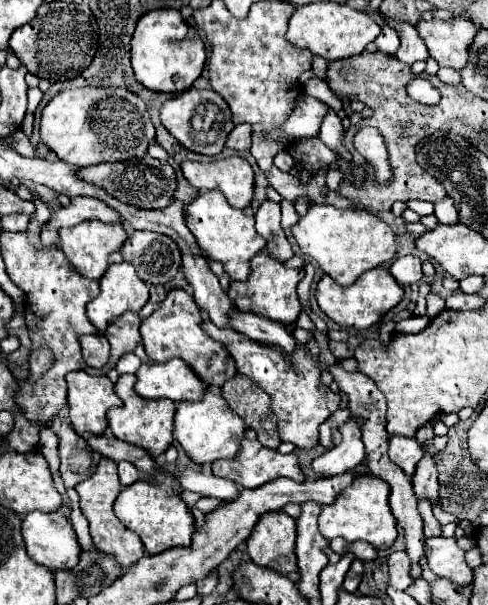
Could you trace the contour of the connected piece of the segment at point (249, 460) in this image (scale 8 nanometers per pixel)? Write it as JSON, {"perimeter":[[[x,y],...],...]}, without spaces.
{"perimeter":[[[247,429],[245,431],[245,437],[241,441],[241,449],[239,449],[239,455],[235,459],[225,459],[225,461],[215,461],[213,463],[213,473],[219,475],[219,477],[227,477],[231,481],[235,481],[237,485],[241,487],[259,487],[267,481],[273,481],[275,477],[289,477],[297,483],[303,483],[305,481],[305,475],[299,467],[299,459],[295,453],[289,453],[289,455],[283,455],[279,451],[273,451],[273,449],[267,449],[263,447],[259,441],[257,441],[257,435],[253,429]]]}

